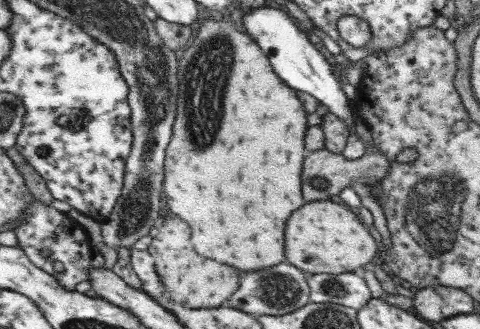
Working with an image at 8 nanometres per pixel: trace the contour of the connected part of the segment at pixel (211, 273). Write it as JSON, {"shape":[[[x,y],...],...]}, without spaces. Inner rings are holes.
{"shape":[[[163,219],[158,235],[153,238],[148,252],[155,258],[157,273],[166,280],[167,293],[172,300],[195,309],[217,309],[226,306],[240,289],[238,270],[210,258],[200,256],[192,244],[192,230],[184,220]]]}

